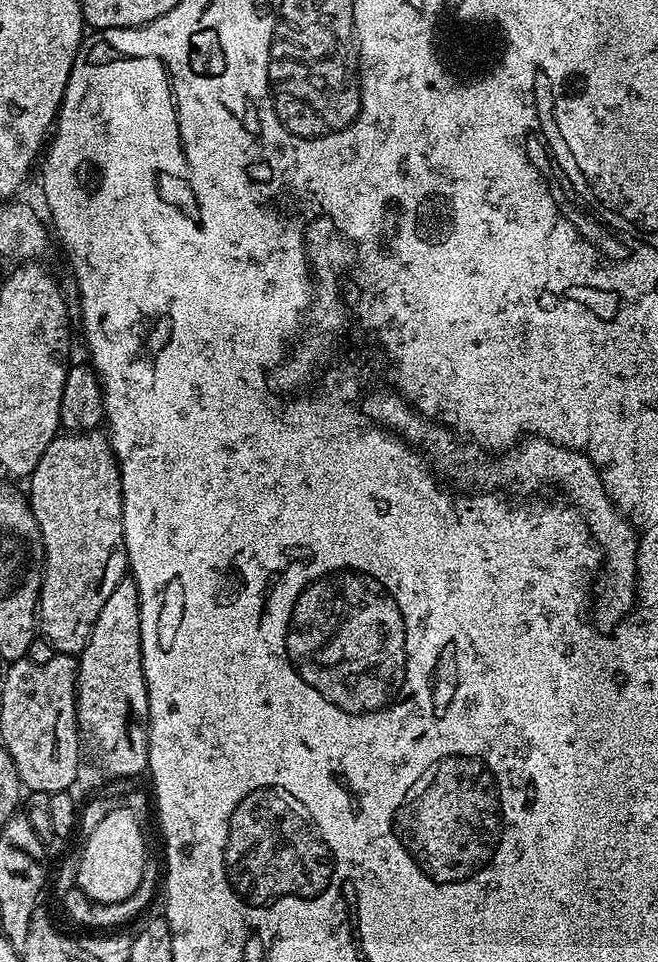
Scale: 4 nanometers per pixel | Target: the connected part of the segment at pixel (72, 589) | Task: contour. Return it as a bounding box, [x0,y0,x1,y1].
[26,430,129,656]

